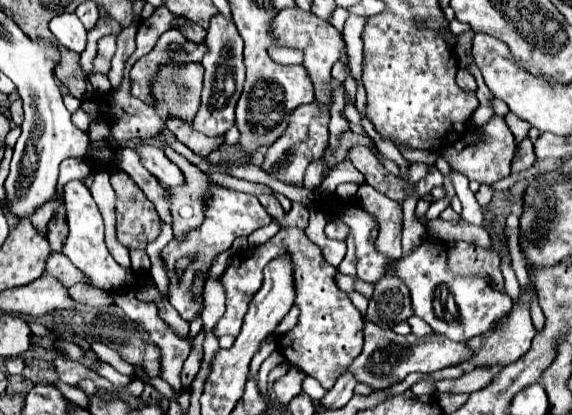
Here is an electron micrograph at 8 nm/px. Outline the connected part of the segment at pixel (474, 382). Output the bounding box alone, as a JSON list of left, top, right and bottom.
[437,370,499,394]

